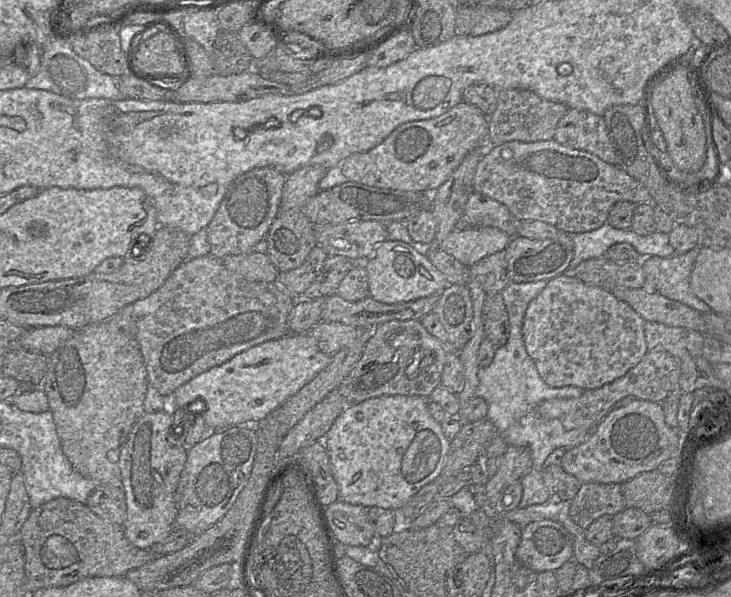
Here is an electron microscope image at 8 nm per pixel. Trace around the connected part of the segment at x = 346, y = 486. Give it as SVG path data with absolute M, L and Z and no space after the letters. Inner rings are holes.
M388 395L352 404L323 439L338 485L337 501L400 511L423 486L442 473L450 440L428 410L428 398Z

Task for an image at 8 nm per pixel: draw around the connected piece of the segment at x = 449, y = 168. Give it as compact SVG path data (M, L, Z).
M461 101L438 117L399 125L380 144L366 152L349 155L339 166L343 175L352 182L433 193L470 151L486 143L489 143L489 118L477 106Z

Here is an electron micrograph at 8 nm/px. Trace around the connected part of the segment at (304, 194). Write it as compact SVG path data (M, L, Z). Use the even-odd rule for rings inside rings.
M307 165L288 174L283 186L280 211L303 209L307 200L319 191L318 183L326 171L319 165Z

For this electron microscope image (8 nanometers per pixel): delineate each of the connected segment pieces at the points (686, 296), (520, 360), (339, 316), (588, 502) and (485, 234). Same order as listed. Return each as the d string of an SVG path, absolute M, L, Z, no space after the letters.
M699 247L670 257L640 255L645 275L643 289L687 305L700 313L712 311L691 290L690 277Z
M540 280L537 282L513 283L510 282L506 288L501 291L504 303L509 315L510 333L506 344L495 351L493 362L478 371L479 385L475 391L476 397L482 397L488 404L487 419L495 426L497 433L501 435L509 446L527 448L531 453L533 468L542 470L547 457L559 447L573 448L586 441L593 430L567 430L557 419L546 419L537 413L537 406L550 399L569 399L580 397L585 390L574 386L551 387L540 377L535 363L528 355L523 339L523 321L525 312L529 303L539 295L546 287L549 280Z
M333 294L324 298L321 321L339 322L355 328L376 328L392 320L420 320L433 310L441 294L397 304L382 303L370 296L351 302Z
M585 483L572 499L571 520L586 529L601 516L614 516L625 507L622 484Z
M471 226L463 231L453 230L441 243L440 248L463 265L470 267L481 259L506 249L512 237L495 227Z

